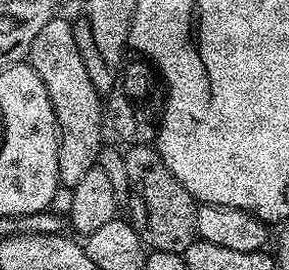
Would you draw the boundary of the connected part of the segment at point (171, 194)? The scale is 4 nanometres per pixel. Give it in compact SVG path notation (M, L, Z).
M155 145L129 146L123 151L126 164L129 202L126 207L127 217L132 227L138 232L149 251L161 250L184 254L192 242L197 241L196 208L197 201L178 184L178 180L166 168L162 156Z

